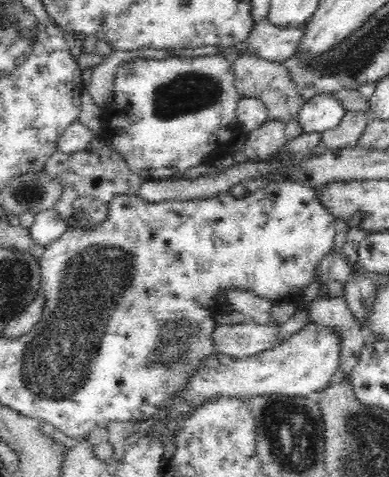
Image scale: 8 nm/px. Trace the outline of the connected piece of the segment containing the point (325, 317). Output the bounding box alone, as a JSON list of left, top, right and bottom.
[305,296,366,384]

